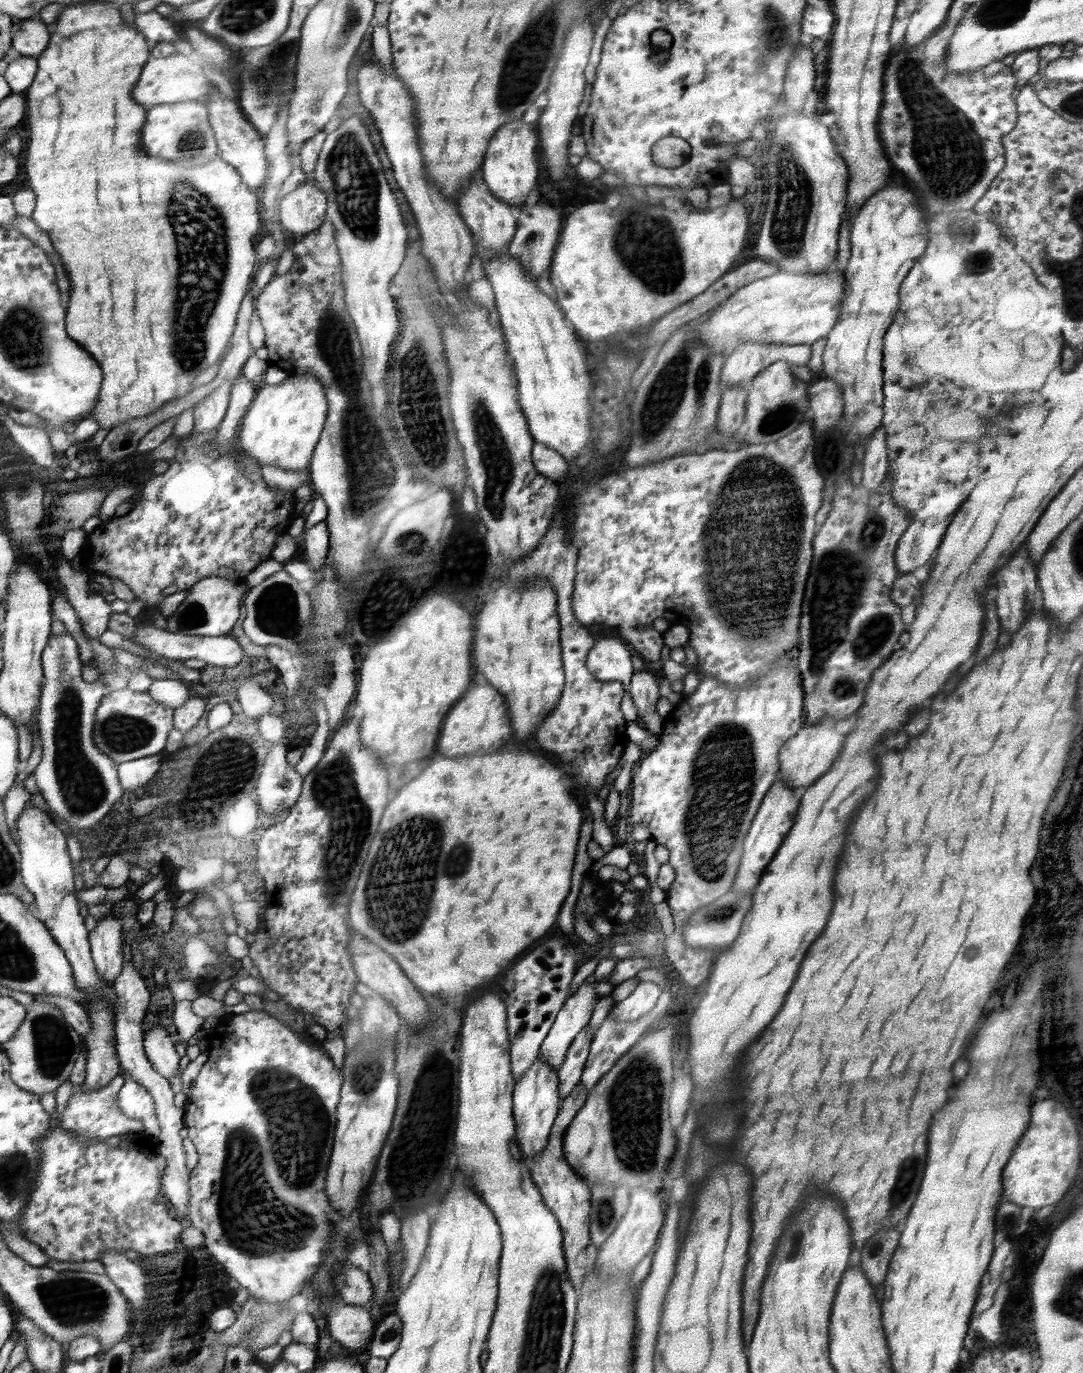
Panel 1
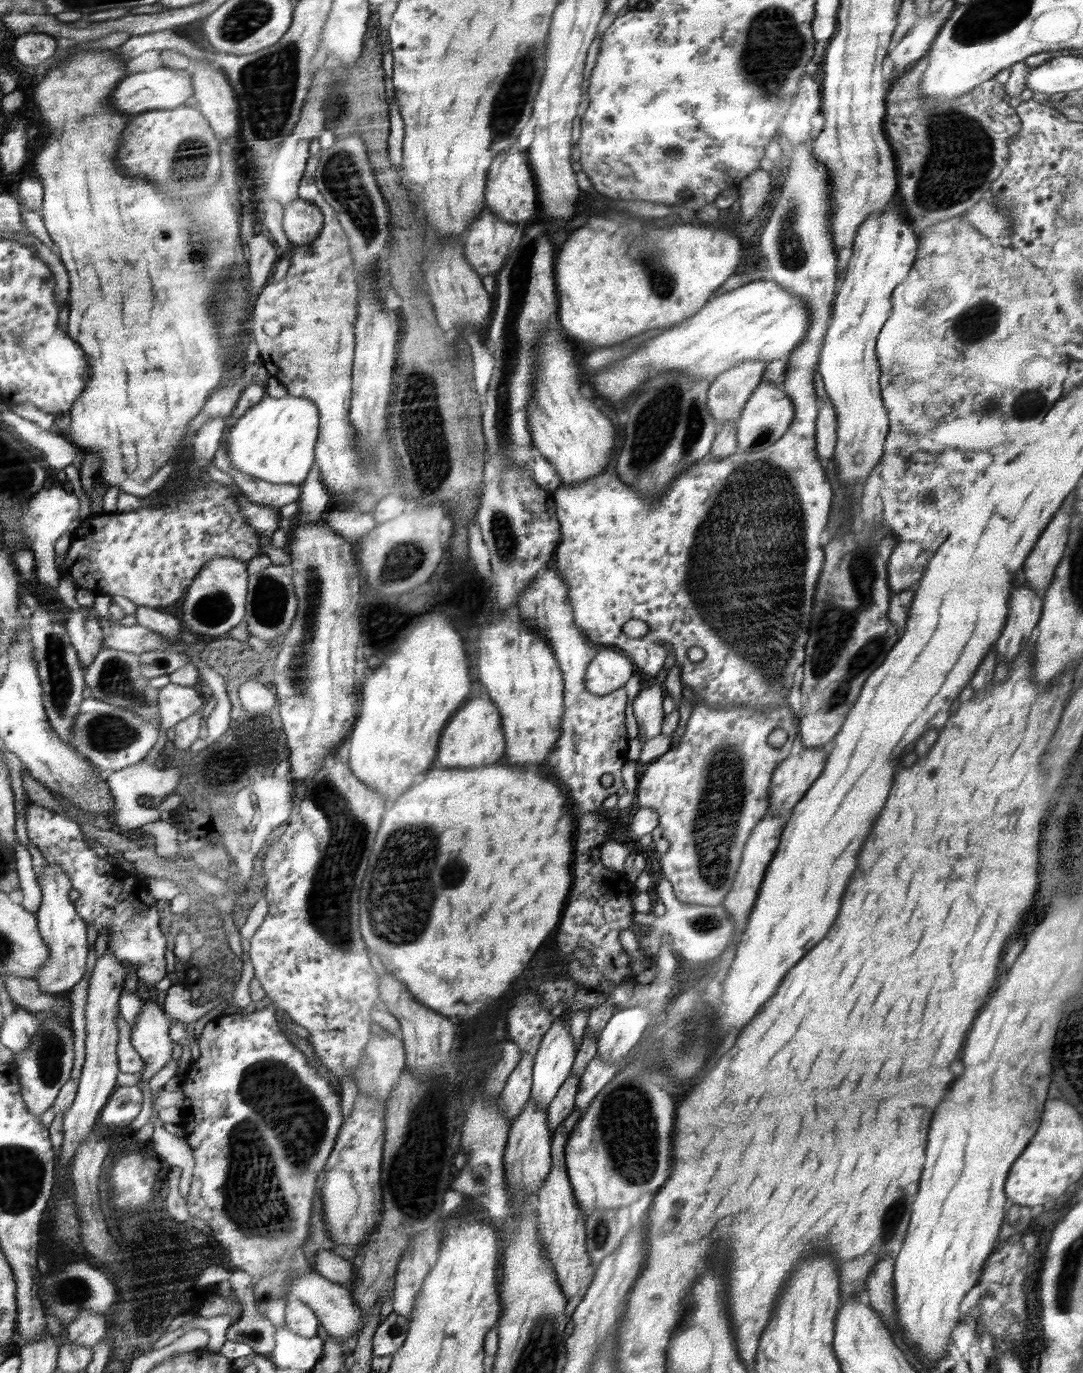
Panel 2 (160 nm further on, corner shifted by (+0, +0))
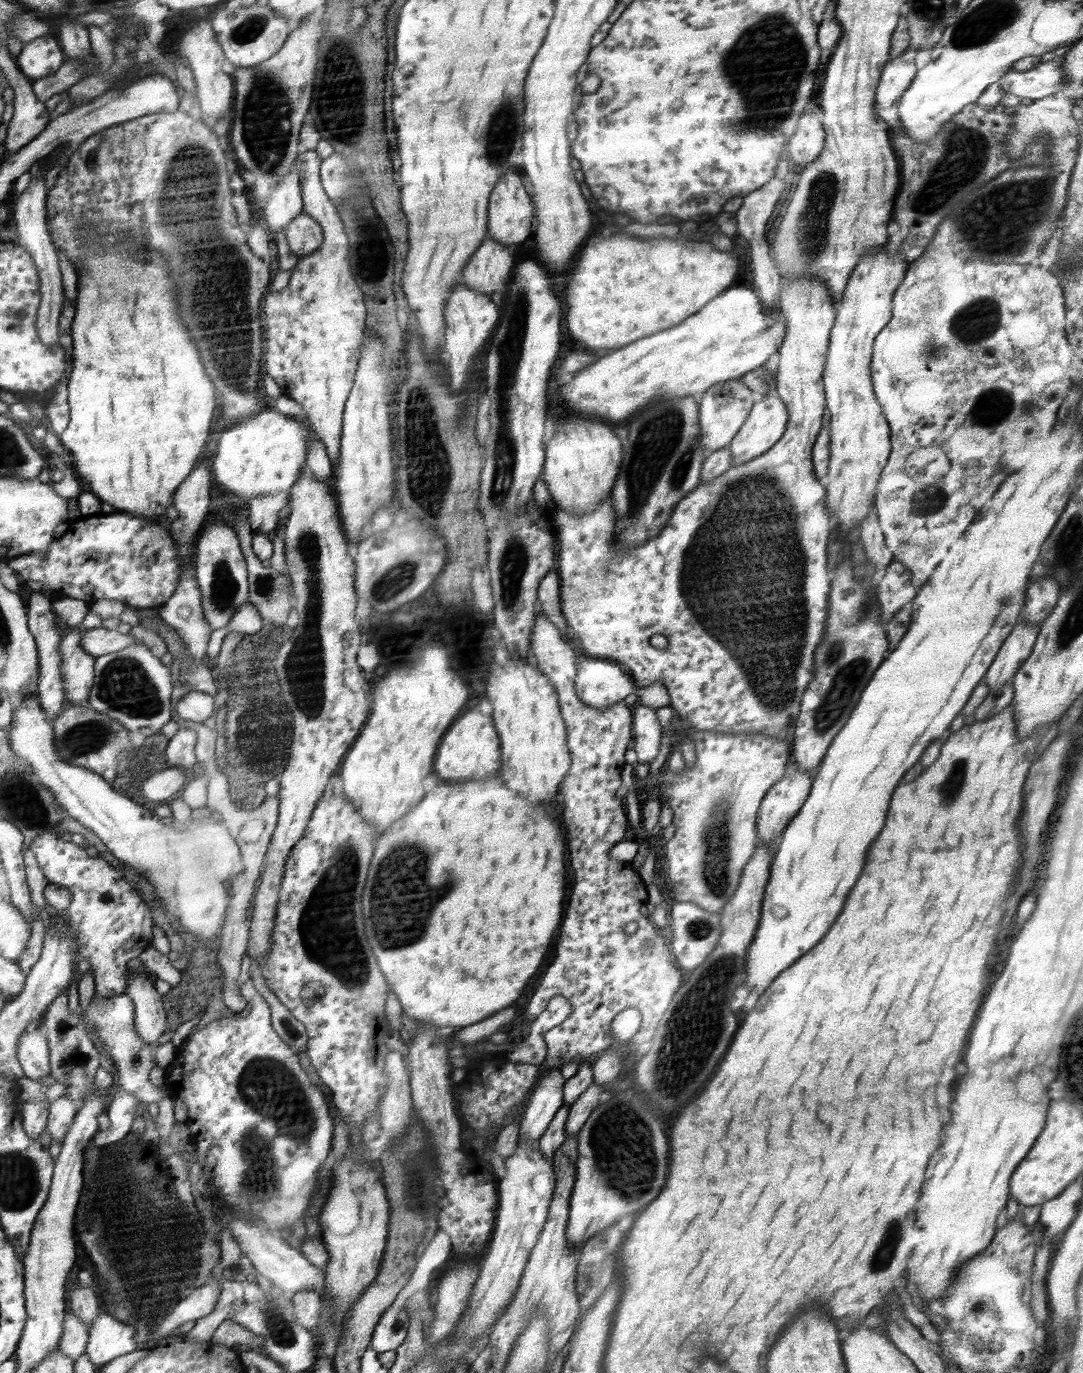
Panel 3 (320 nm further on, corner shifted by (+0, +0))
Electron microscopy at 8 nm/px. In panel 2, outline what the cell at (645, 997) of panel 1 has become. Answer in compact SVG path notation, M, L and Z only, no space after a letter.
M631 1006L624 1010L619 1010L611 1017L611 1021L604 1027L604 1031L597 1039L597 1054L604 1062L615 1064L621 1062L622 1058L636 1046L641 1040L642 1034L651 1026L652 1014L647 1009L647 1006Z

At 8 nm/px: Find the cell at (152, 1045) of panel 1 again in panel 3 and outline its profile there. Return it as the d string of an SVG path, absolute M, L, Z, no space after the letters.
M132 972L125 995L135 1003L134 1026L140 1040L147 1045L156 1042L164 1034L168 1020L154 984L148 982L144 972Z

